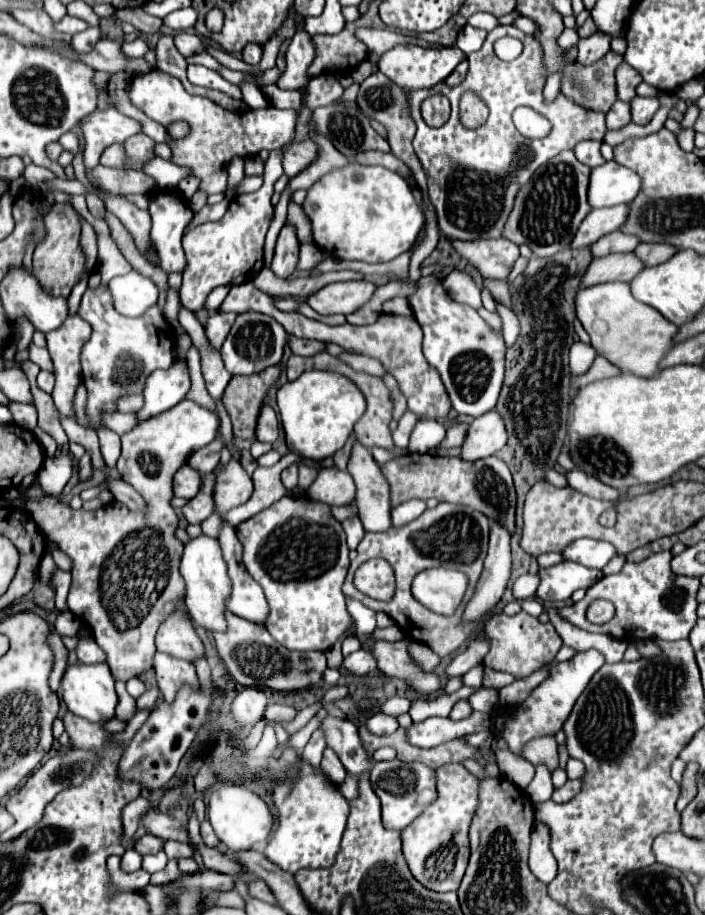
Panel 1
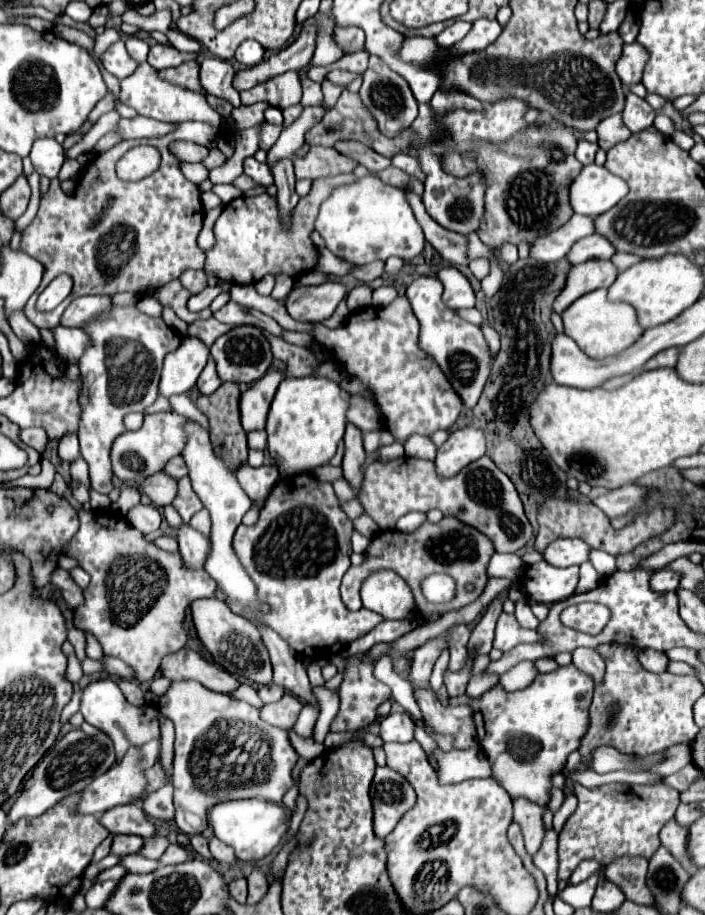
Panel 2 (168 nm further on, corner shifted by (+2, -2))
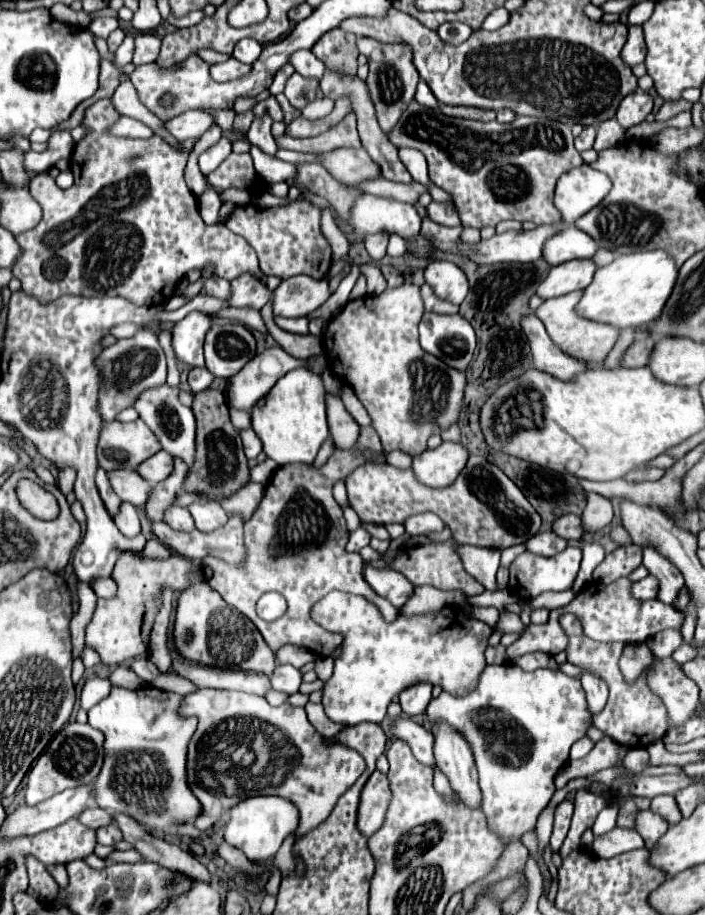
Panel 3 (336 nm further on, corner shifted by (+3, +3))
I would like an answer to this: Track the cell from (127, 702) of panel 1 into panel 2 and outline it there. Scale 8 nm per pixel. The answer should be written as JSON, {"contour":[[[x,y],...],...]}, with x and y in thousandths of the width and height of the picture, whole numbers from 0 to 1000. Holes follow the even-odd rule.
{"contour":[[[146,717],[143,723],[146,723],[146,732],[155,739],[160,739],[160,741],[169,739],[169,743],[186,743],[186,730],[180,730],[172,721],[166,721],[160,717]]]}

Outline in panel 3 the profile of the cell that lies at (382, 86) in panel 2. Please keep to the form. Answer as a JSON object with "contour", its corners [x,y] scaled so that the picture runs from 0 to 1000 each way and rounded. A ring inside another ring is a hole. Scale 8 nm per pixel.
{"contour":[[[511,40],[505,45],[505,51],[511,58],[516,58],[522,62],[525,80],[522,80],[519,91],[522,91],[528,110],[533,115],[539,141],[550,148],[559,141],[559,137],[565,134],[565,130],[570,128],[570,123],[576,121],[579,113],[587,108],[587,99],[596,89],[596,82],[584,69],[584,54],[576,47],[539,47],[525,40]]]}

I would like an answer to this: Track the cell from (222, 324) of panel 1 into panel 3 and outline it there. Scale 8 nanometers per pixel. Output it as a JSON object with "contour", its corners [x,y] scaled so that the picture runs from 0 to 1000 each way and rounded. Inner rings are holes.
{"contour":[[[346,298],[346,301],[335,303],[326,309],[329,309],[329,325],[326,325],[323,331],[329,336],[360,336],[360,338],[369,338],[386,325],[383,316],[377,314],[377,305],[366,305],[357,298]]]}

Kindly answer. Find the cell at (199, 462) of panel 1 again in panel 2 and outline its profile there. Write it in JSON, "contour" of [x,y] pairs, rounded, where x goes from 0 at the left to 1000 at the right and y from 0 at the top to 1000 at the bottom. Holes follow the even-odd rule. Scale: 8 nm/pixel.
{"contour":[[[248,498],[248,503],[243,503],[243,507],[237,507],[234,516],[240,520],[245,520],[245,522],[254,525],[254,522],[260,522],[260,520],[268,518],[268,511],[265,511],[265,507],[262,507],[262,503],[257,498]]]}

